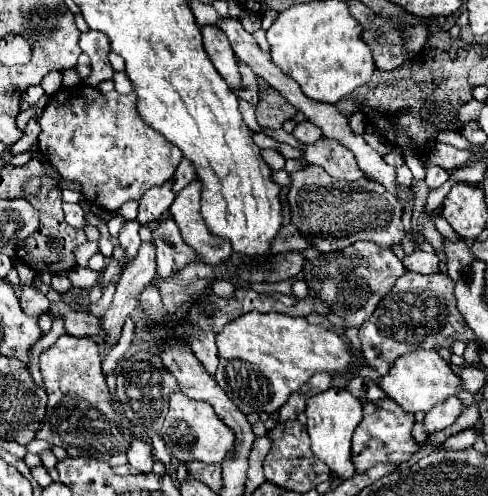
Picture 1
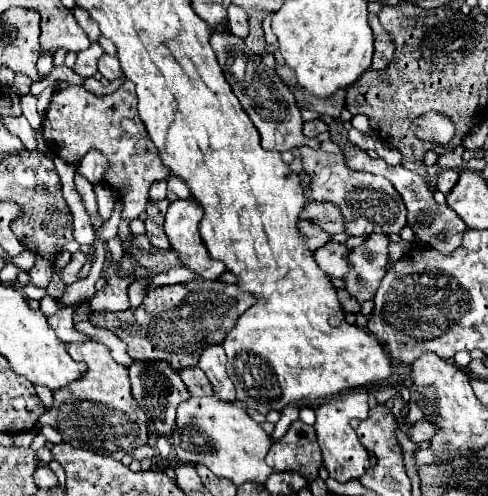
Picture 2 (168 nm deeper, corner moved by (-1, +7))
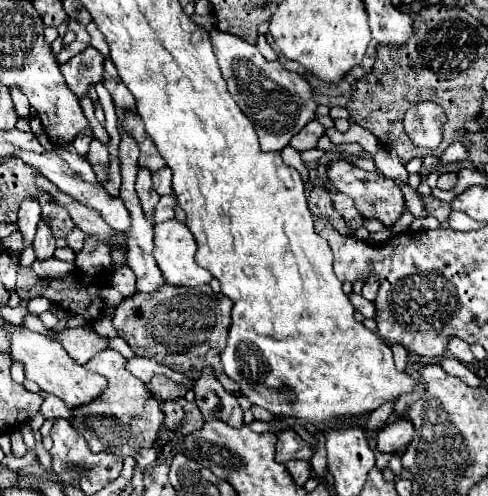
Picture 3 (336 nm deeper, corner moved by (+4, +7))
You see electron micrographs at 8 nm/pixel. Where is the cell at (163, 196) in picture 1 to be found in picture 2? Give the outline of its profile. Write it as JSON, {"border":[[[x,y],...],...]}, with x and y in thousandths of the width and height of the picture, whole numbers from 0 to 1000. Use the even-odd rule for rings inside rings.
{"border":[[[322,365],[309,373],[309,385],[305,385],[305,401],[309,405],[326,405],[326,401],[338,401],[342,397],[342,365]]]}

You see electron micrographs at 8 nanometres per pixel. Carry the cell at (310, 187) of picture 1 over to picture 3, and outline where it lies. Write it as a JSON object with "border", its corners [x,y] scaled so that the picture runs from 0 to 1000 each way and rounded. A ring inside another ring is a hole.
{"border":[[[689,317],[676,325],[668,357],[672,357],[676,381],[697,385],[697,389],[705,389],[730,405],[730,421],[738,421],[738,433],[746,442],[775,442],[787,458],[803,458],[828,429],[828,397],[824,397],[820,377],[803,361],[787,357],[775,345],[754,349],[754,345],[725,337],[717,325]]]}

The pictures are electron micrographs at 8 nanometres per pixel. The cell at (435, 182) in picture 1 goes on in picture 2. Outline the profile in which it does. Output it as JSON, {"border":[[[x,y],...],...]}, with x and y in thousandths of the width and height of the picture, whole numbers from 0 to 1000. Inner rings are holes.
{"border":[[[908,341],[908,345],[900,345],[900,353],[895,353],[895,381],[900,381],[908,393],[916,393],[916,389],[928,381],[928,373],[936,369],[936,361],[941,361],[941,349],[936,349],[932,341]]]}

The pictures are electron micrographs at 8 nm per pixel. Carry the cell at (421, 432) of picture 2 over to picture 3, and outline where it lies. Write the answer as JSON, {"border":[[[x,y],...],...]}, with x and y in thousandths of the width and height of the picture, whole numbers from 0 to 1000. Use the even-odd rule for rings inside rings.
{"border":[[[820,845],[811,853],[791,857],[779,877],[770,881],[770,905],[783,913],[803,913],[816,909],[820,901],[832,901],[848,881],[848,857],[832,845]]]}

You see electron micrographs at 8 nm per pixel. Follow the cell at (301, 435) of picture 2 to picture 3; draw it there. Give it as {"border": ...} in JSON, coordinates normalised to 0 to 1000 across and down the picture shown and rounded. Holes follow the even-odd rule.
{"border":[[[586,861],[570,873],[570,893],[566,893],[566,929],[570,933],[590,933],[598,925],[635,929],[639,917],[643,917],[639,905],[602,865]]]}

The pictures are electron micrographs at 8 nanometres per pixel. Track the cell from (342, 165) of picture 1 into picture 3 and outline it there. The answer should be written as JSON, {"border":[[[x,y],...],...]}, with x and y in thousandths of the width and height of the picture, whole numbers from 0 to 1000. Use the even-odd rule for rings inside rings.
{"border":[[[811,361],[811,369],[816,369],[816,377],[820,377],[824,389],[828,389],[832,425],[840,425],[840,429],[848,433],[848,442],[873,442],[873,438],[877,438],[877,425],[873,425],[873,413],[869,413],[865,393],[861,393],[852,381],[844,381],[836,369],[820,365],[820,361]]]}

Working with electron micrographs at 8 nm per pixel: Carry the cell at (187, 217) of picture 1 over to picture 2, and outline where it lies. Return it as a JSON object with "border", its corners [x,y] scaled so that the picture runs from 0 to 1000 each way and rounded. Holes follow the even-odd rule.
{"border":[[[395,401],[355,405],[338,433],[338,470],[355,506],[367,510],[375,538],[416,558],[420,567],[441,567],[461,546],[461,534],[428,518],[408,474],[408,446],[412,417]]]}

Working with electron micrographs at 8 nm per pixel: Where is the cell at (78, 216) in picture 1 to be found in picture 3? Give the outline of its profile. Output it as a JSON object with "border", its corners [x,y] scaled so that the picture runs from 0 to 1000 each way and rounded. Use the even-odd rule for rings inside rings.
{"border":[[[152,458],[152,462],[139,470],[139,478],[135,478],[135,490],[139,490],[139,498],[143,498],[143,502],[152,502],[152,506],[164,506],[164,502],[168,502],[168,494],[172,494],[172,482],[176,482],[176,470],[172,470],[168,462]]]}

